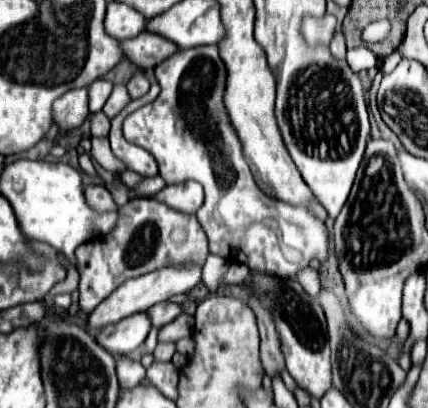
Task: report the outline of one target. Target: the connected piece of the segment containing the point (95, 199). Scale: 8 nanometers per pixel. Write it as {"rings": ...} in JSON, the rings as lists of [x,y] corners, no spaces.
{"rings":[[[87,185],[85,187],[87,193],[87,201],[91,207],[95,207],[95,211],[105,213],[105,211],[117,211],[119,207],[115,205],[111,193],[107,191],[105,185]]]}

